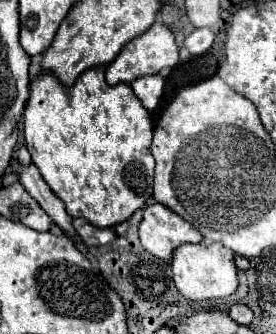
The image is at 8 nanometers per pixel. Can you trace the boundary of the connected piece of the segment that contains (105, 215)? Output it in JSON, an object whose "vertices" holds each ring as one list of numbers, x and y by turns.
{"vertices":[[91,67,91,69,83,71,73,85,61,85,59,77,53,75,51,71,39,73,31,81,31,87,29,87,29,101,27,101,27,107,25,107,25,113,23,113,23,129,25,129,25,143,27,143,27,149,29,149,31,157,33,157,35,167,39,169,41,177,51,187,51,191,65,203,65,209,67,209,67,213,71,217,83,217,83,219,87,219,89,223,93,223,97,227,111,227,111,225,117,225,121,221,127,221,139,207,143,207,145,199,153,193,153,167,155,167,155,161,153,161,153,155,151,155,153,123,151,123,149,111,141,105,141,101,137,99,137,95,133,93,133,89,127,83,109,85,105,81,105,67]]}

